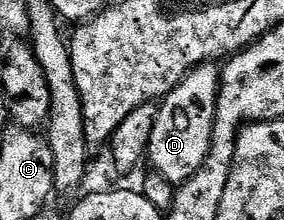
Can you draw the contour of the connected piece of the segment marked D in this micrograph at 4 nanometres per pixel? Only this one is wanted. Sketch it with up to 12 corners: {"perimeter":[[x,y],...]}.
{"perimeter":[[194,68],[160,101],[147,153],[180,186],[211,148],[221,78]]}

